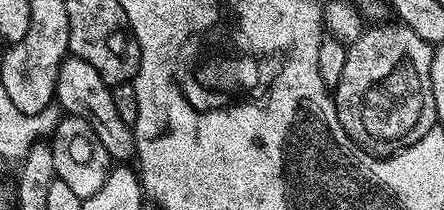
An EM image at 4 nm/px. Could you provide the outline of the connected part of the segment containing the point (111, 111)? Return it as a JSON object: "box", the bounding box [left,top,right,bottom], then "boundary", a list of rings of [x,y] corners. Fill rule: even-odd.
{"box":[55,57,135,161],"boundary":[[[66,57],[59,66],[58,79],[55,82],[56,103],[63,107],[66,115],[79,115],[84,121],[92,125],[96,137],[100,137],[100,145],[108,149],[111,160],[130,161],[135,158],[134,129],[129,123],[125,123],[116,113],[116,101],[111,84],[103,81],[100,73],[88,65],[88,61]]]}

